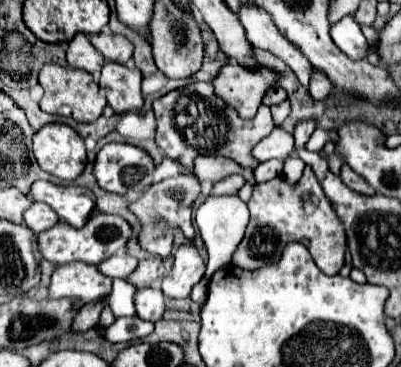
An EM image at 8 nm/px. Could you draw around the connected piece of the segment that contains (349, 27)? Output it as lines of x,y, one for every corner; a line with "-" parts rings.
345,16
339,22
331,24
331,38
349,58
361,60
367,56
367,38
363,36
353,16

